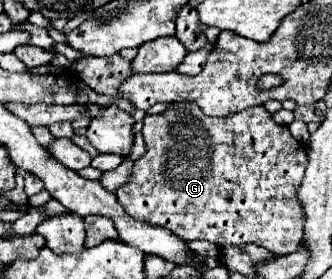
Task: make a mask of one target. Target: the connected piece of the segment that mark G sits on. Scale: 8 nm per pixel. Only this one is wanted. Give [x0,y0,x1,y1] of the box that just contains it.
[115,103,307,255]

